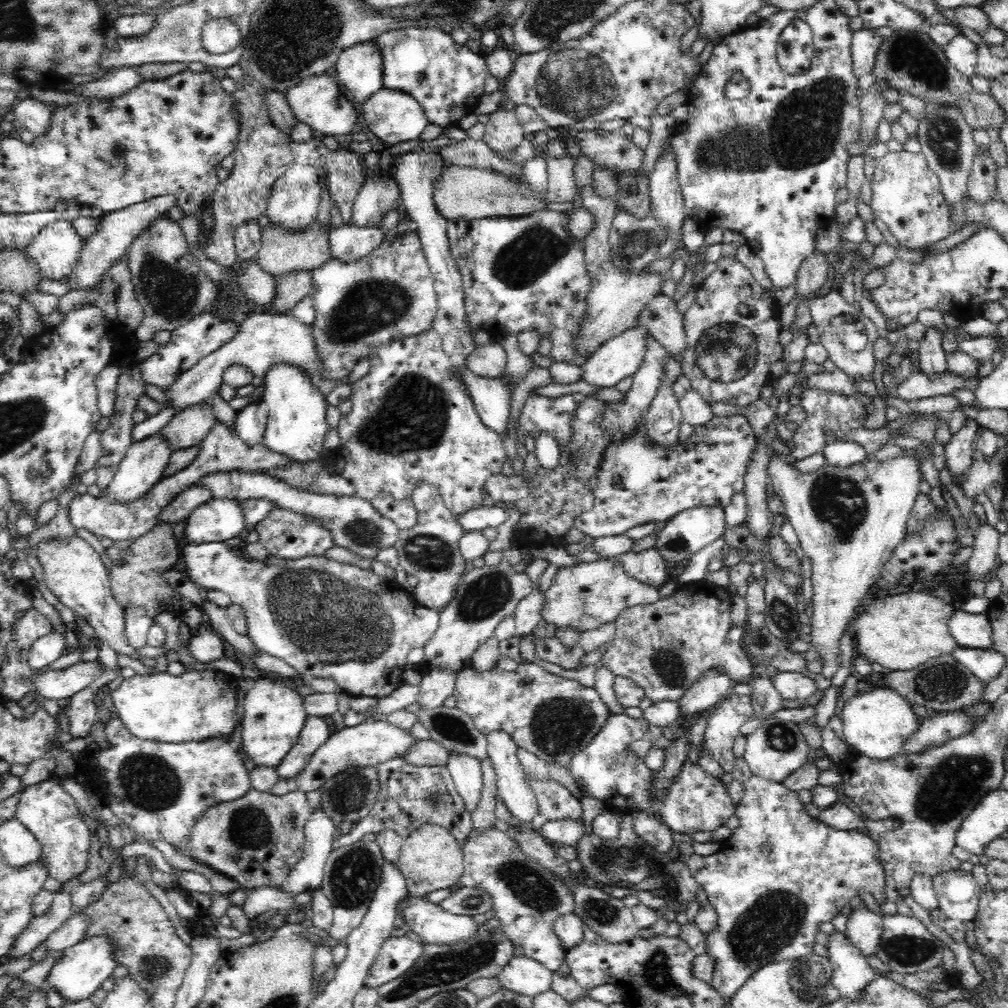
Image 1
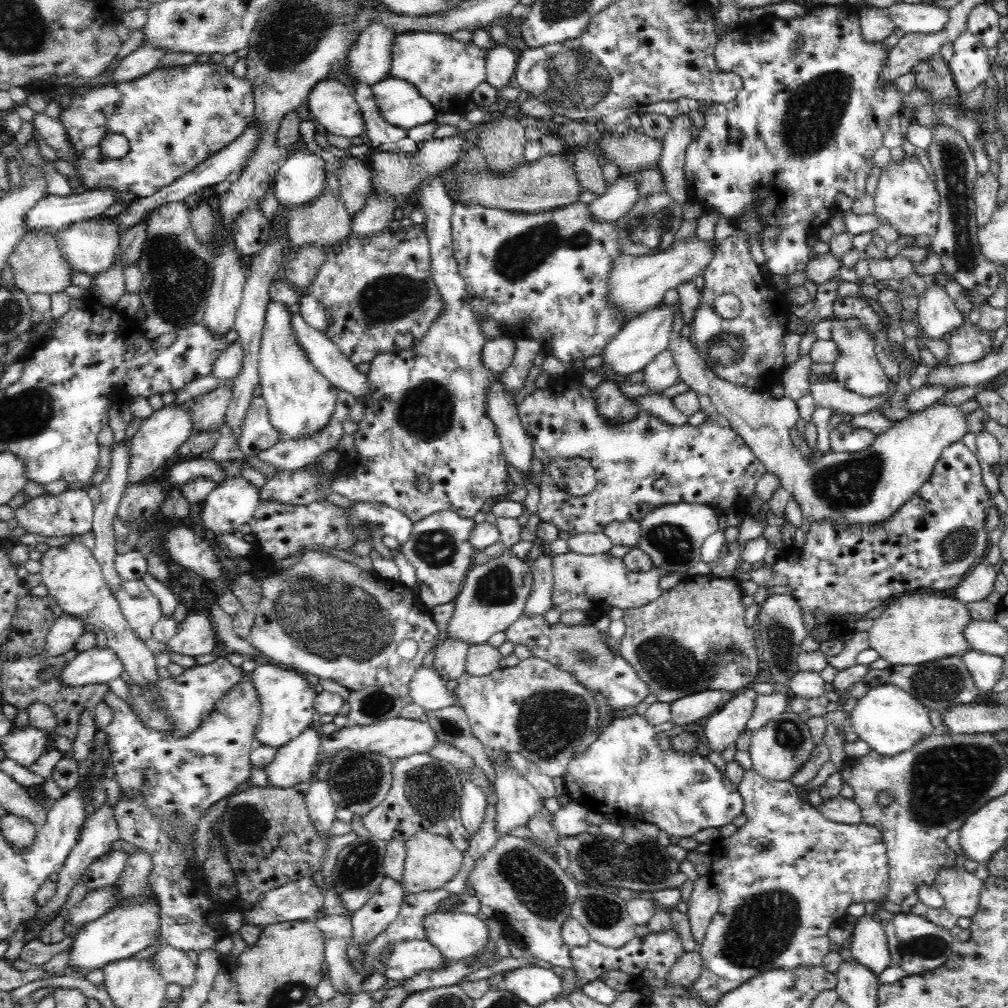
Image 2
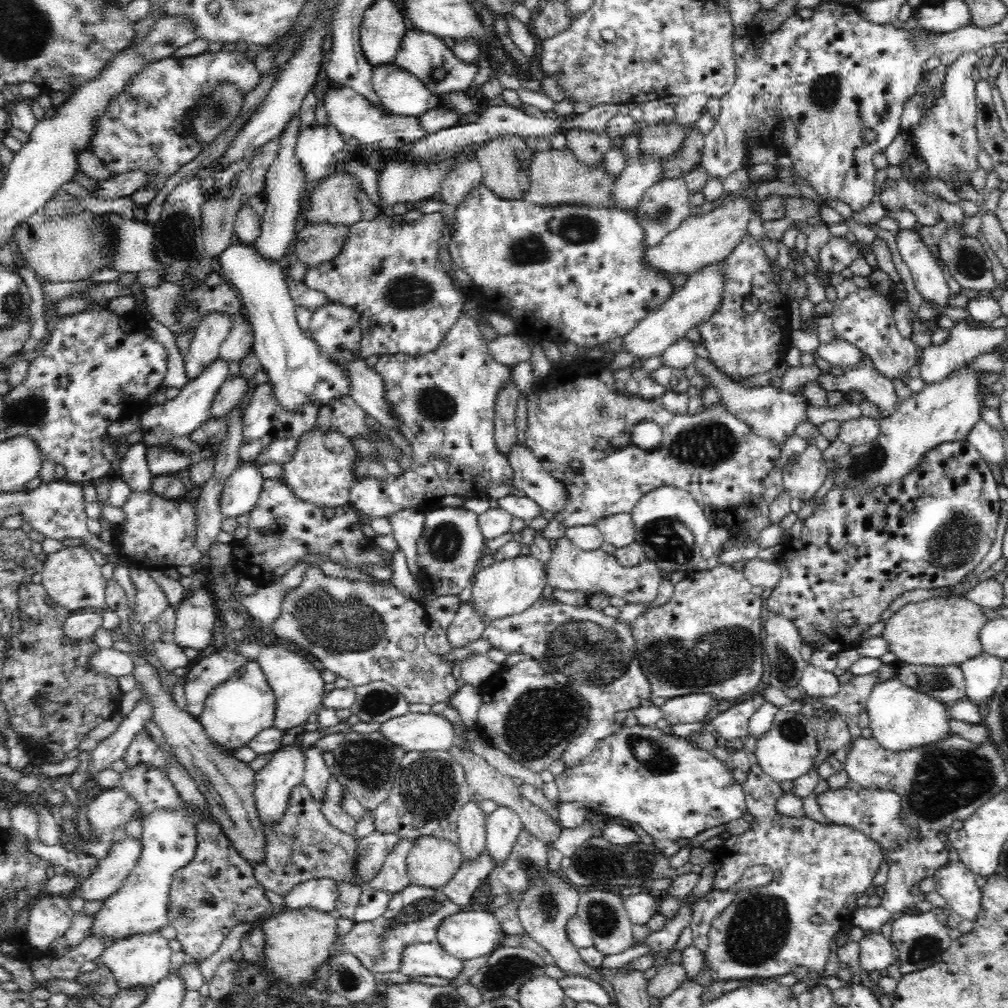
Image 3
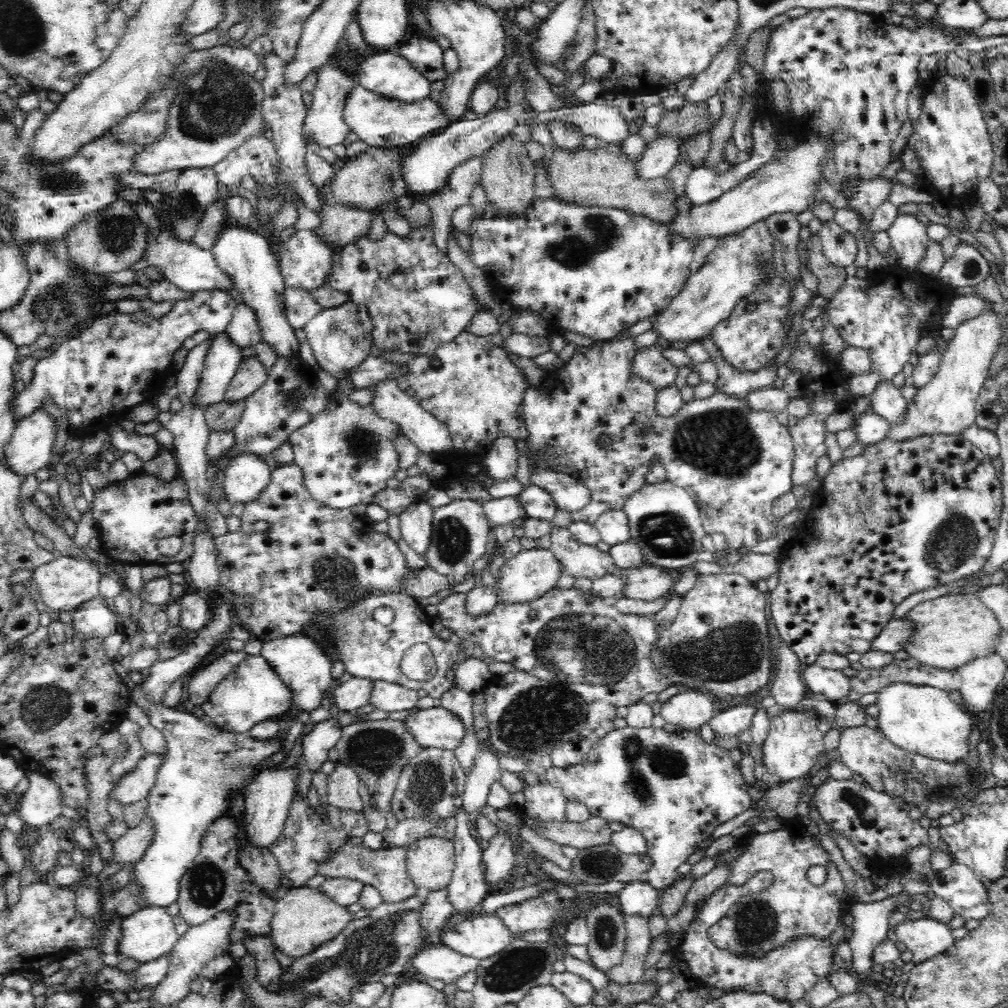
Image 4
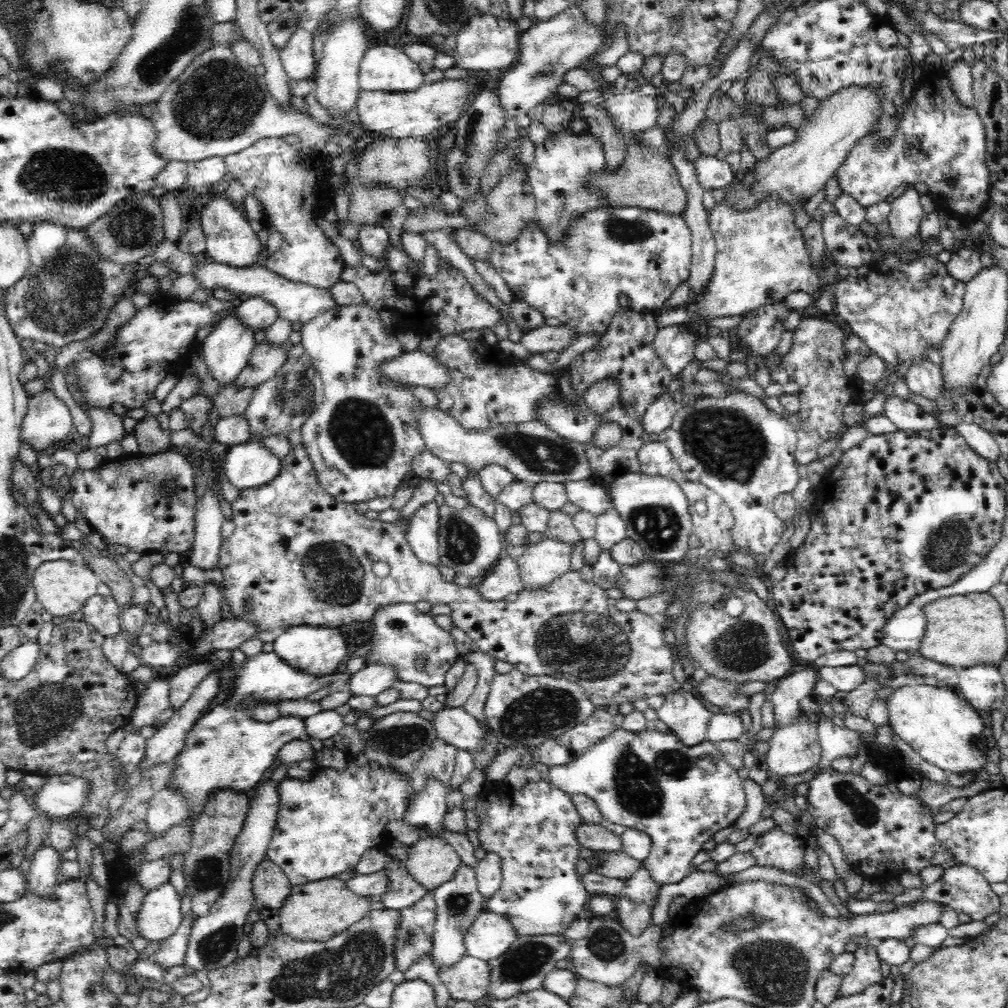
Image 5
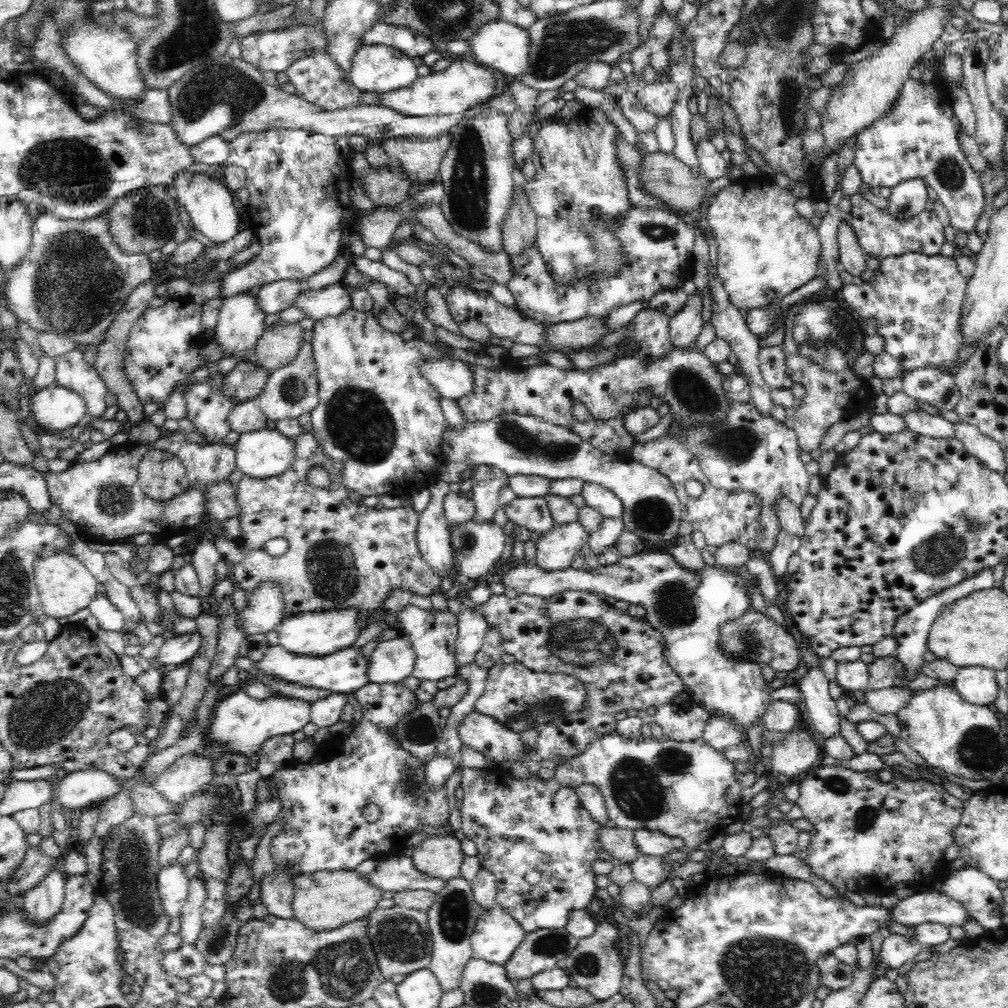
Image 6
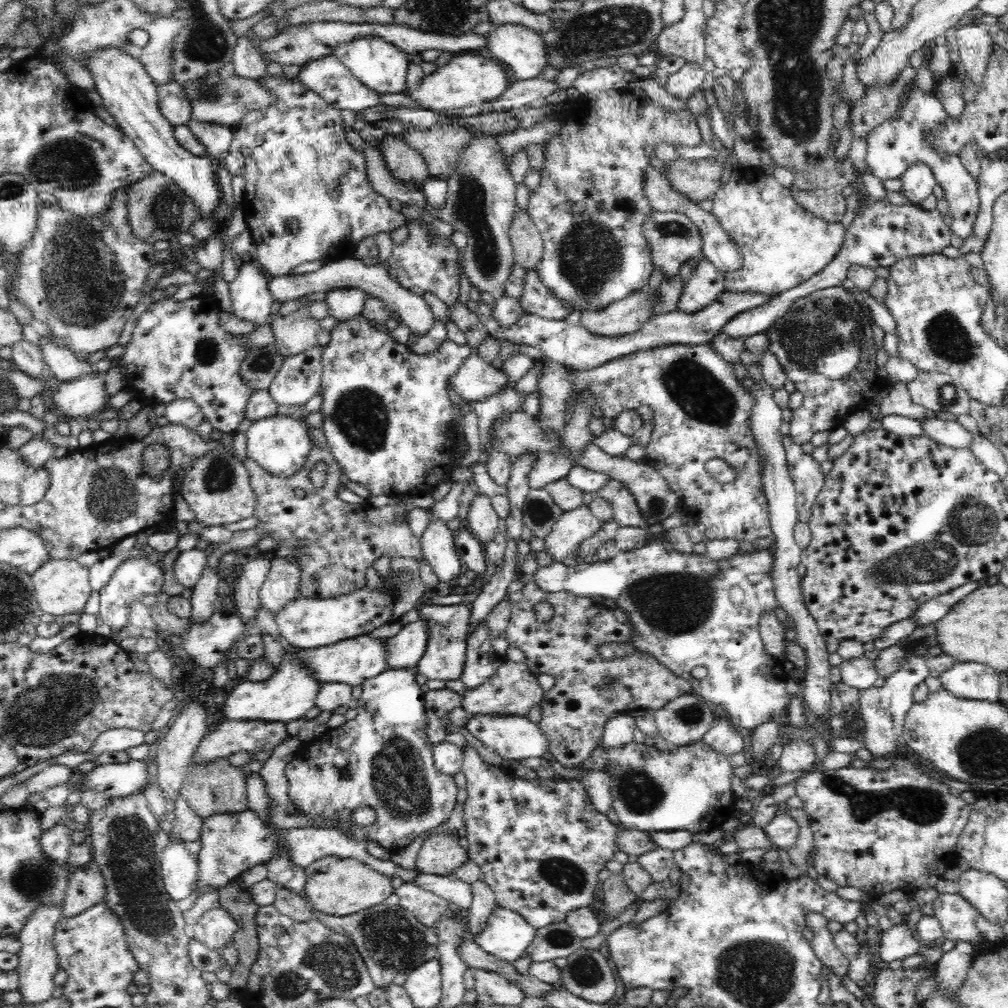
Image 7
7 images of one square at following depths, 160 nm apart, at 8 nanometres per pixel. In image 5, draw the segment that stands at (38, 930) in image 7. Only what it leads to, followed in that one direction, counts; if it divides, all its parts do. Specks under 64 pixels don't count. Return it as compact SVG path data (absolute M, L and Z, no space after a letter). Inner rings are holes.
M41 846L31 857L31 867L27 875L28 889L32 895L48 897L57 890L60 865L64 859L52 846Z

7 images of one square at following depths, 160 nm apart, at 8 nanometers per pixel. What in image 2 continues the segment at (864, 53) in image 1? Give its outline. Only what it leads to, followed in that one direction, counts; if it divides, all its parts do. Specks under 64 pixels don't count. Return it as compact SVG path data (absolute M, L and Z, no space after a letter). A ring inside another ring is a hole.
M867 5L858 10L858 13L861 22L860 33L868 43L883 41L896 29L890 15L884 13L884 9L880 7Z

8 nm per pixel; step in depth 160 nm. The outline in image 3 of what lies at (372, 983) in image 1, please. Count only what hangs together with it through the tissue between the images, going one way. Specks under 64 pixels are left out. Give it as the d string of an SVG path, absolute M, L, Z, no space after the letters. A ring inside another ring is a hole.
M436 940L416 942L404 950L399 971L409 977L439 976L454 979L462 972L462 962L460 958L448 954Z

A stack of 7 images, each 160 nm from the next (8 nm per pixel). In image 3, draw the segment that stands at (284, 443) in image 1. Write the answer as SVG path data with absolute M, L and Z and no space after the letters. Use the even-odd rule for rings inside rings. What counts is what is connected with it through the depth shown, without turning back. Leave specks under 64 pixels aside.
M235 239L231 245L228 245L228 248L216 256L216 265L217 271L223 279L238 294L242 294L242 307L246 309L246 315L248 315L253 329L252 352L260 360L260 370L267 372L268 383L272 385L272 393L276 395L276 401L283 407L282 410L296 412L296 410L302 410L302 406L306 406L306 404L318 404L325 407L330 404L332 399L350 394L350 377L346 375L346 369L324 358L317 343L313 339L306 338L303 334L304 331L300 329L296 319L298 307L291 298L286 270L282 269L276 261L262 257L254 243L249 245Z

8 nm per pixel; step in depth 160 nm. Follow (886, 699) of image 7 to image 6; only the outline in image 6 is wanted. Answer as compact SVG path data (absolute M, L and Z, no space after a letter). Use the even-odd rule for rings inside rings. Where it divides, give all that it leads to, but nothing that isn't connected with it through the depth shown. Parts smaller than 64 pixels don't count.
M993 568L984 569L980 572L976 572L976 574L970 576L970 578L964 578L962 582L948 587L938 594L929 596L924 602L913 606L906 614L899 616L894 626L894 634L892 635L894 635L896 641L898 641L897 660L900 661L900 664L903 664L902 677L900 677L902 682L910 682L910 680L914 680L920 672L927 672L924 654L928 652L927 640L929 632L934 619L940 614L940 610L948 606L948 604L956 602L959 598L972 594L974 591L986 590L990 587L994 587Z

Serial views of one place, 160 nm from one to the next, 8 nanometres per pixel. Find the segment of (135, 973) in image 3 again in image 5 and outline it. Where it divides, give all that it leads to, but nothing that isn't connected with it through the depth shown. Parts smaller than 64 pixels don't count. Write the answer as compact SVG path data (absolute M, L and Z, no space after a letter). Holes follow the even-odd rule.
M170 881L151 890L144 898L140 913L136 914L136 925L140 937L151 942L162 942L182 922L182 898Z

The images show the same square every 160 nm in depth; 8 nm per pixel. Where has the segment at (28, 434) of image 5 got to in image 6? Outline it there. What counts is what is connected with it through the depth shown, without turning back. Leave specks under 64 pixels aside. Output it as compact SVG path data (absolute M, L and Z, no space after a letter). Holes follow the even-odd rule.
M52 385L31 395L30 424L44 432L67 435L87 414L87 404L76 391Z

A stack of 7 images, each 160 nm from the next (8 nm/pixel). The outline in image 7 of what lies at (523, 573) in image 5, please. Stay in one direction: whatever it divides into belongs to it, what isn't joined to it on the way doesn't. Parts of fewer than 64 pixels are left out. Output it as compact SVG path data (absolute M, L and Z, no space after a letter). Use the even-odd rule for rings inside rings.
M588 505L564 511L554 523L552 530L544 536L545 551L552 561L562 563L566 558L577 556L577 546L587 538L592 538L604 522L590 511Z

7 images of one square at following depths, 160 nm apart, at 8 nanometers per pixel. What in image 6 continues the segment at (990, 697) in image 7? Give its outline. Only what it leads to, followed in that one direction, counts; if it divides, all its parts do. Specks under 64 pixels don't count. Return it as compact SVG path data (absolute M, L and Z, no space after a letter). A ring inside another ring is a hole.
M983 666L960 667L950 684L964 702L988 706L995 703L1001 690L996 671Z

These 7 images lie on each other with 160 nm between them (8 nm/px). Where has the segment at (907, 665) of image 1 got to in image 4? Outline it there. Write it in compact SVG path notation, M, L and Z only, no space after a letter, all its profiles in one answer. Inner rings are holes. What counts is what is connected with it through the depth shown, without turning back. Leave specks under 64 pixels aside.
M946 594L931 600L918 603L905 615L912 621L912 638L906 642L904 650L910 657L920 661L924 665L938 667L944 670L959 669L970 660L984 658L995 652L996 638L1000 636L1003 628L998 617L975 594Z

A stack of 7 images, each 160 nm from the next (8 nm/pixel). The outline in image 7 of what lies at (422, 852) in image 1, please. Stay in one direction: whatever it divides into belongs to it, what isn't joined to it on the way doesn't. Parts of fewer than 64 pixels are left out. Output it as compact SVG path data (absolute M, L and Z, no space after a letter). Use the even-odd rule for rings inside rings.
M433 835L424 841L418 851L415 868L424 874L448 876L469 859L457 837Z

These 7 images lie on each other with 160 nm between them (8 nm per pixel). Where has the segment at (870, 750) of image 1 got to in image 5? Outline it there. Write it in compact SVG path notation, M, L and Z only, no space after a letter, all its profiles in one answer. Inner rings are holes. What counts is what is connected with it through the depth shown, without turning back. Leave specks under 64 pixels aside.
M910 684L899 688L895 688L895 691L887 699L888 699L888 718L889 718L888 725L892 728L892 732L896 733L898 737L900 737L902 740L906 741L910 746L912 746L913 750L918 755L920 755L921 758L924 758L931 765L939 767L940 769L945 771L946 774L976 773L977 771L984 770L983 766L987 763L987 761L990 761L991 759L994 758L992 754L987 754L987 750L992 749L991 745L992 743L988 739L985 739L985 737L982 734L985 728L982 716L978 713L976 709L968 705L968 703L964 699L960 698L956 689L949 687L938 687L926 684L919 684L919 685Z

